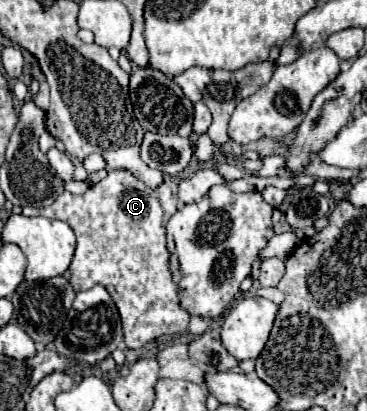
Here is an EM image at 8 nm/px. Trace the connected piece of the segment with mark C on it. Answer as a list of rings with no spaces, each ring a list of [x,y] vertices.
[[[108,170],[108,176],[98,184],[92,184],[84,194],[76,196],[70,192],[62,192],[52,206],[48,208],[32,208],[24,210],[28,216],[46,216],[56,218],[66,224],[76,234],[76,254],[70,264],[70,284],[74,292],[88,290],[96,284],[102,284],[112,300],[116,302],[124,326],[124,342],[128,348],[142,348],[148,342],[158,340],[164,334],[186,334],[190,324],[190,314],[184,312],[178,304],[180,288],[172,280],[170,272],[170,252],[166,248],[166,222],[176,212],[178,206],[178,184],[172,178],[158,188],[148,188],[144,182],[136,180],[136,176],[128,170]]]

